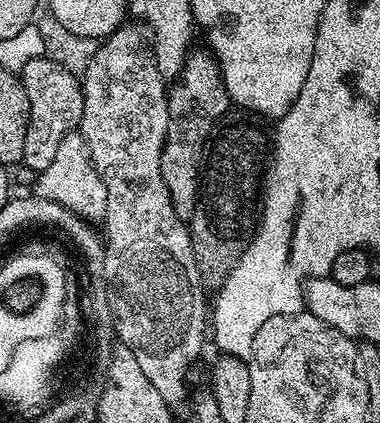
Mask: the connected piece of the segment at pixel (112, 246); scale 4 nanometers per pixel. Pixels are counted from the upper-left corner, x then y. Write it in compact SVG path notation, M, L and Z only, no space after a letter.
M125 22L97 47L100 48L93 53L84 75L82 71L84 112L78 130L96 171L106 185L106 217L102 220L106 232L102 282L112 310L115 338L134 353L142 373L146 373L146 378L152 382L154 389L158 389L161 397L170 405L176 405L187 397L188 387L184 378L204 351L210 303L204 300L206 287L200 277L196 255L192 252L189 224L177 217L166 181L162 181L160 154L168 132L166 80L156 64L149 32L139 22Z

